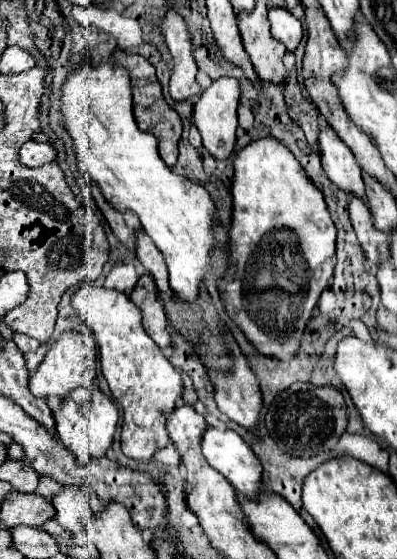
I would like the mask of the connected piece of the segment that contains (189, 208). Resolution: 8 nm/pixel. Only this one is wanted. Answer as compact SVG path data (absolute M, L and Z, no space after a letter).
M112 61L100 67L90 67L88 63L76 71L70 71L64 83L62 95L62 115L70 137L74 139L74 149L78 153L80 171L92 177L108 201L126 211L134 211L144 227L144 231L152 237L154 245L162 251L168 273L170 273L170 287L178 295L178 301L192 303L198 297L198 285L204 281L204 273L210 267L210 249L214 245L212 235L212 221L214 221L214 201L210 193L202 185L194 185L190 179L176 175L158 155L158 141L154 135L140 131L134 115L132 115L132 93L130 93L130 79L126 77L124 69L116 69Z

